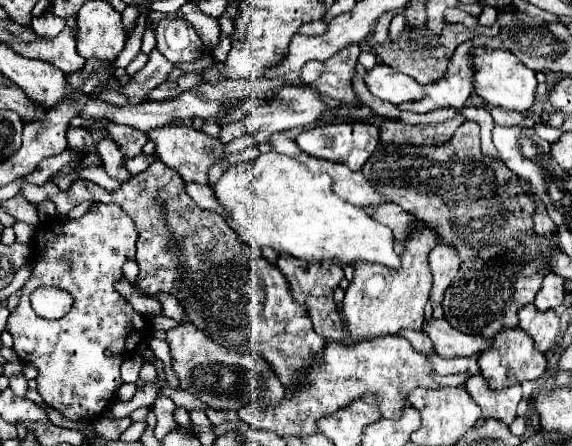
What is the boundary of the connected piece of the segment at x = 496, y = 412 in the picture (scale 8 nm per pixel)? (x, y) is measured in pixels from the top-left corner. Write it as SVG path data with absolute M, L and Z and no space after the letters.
M470 376L466 380L466 390L474 398L474 402L482 408L482 418L496 418L510 424L516 418L516 406L522 400L522 388L510 386L506 390L490 390L486 380L478 376Z

